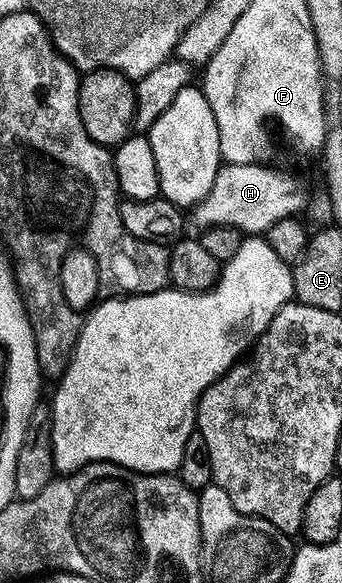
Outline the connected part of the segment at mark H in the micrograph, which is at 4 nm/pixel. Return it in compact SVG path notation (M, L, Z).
M223 164L212 184L210 194L193 207L198 228L235 226L246 236L262 236L285 218L301 215L306 206L306 186L290 174L277 174L270 164Z

